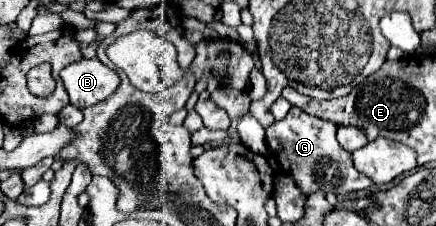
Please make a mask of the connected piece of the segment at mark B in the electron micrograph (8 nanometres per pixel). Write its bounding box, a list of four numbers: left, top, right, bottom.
[61,58,119,110]

